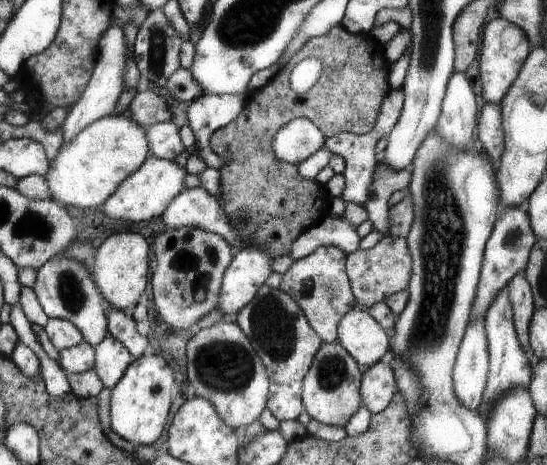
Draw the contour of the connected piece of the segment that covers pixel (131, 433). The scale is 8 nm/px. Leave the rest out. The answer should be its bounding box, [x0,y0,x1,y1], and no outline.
[110,356,176,446]

